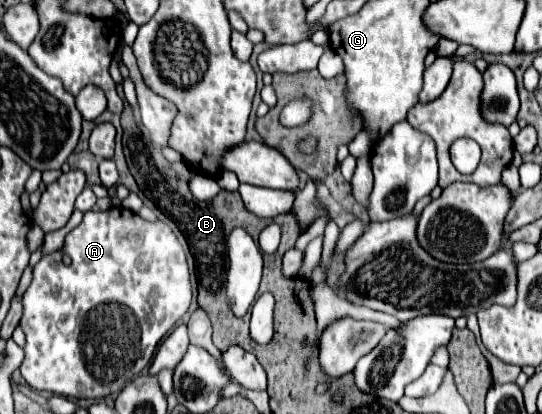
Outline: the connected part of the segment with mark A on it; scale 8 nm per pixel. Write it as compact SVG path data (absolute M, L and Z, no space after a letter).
M113 206L105 212L91 210L83 216L83 222L65 236L63 246L57 252L43 256L37 262L37 266L33 268L33 282L23 294L23 318L21 318L19 326L25 332L27 344L25 344L25 360L19 370L31 388L47 390L47 392L67 396L67 398L105 398L105 396L117 394L131 378L135 378L137 374L141 374L143 368L149 366L157 344L173 328L173 324L177 320L181 320L181 316L187 312L189 304L191 304L191 282L189 282L189 268L187 268L185 252L183 252L177 236L171 232L171 228L167 224L163 224L159 220L157 222L143 220L135 212L121 208L121 206Z

